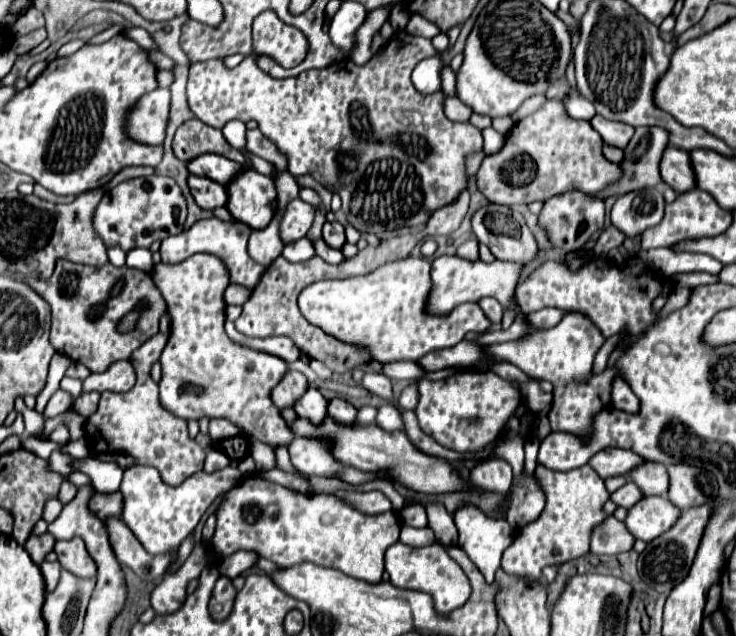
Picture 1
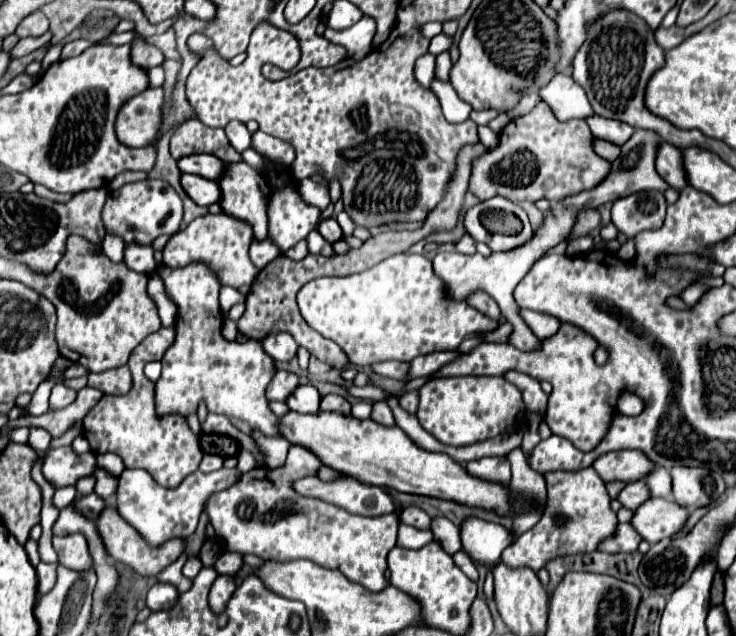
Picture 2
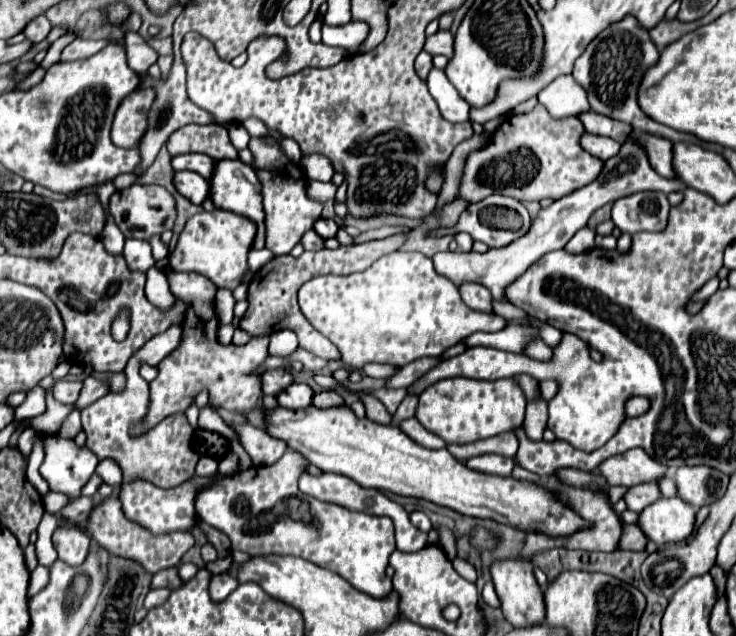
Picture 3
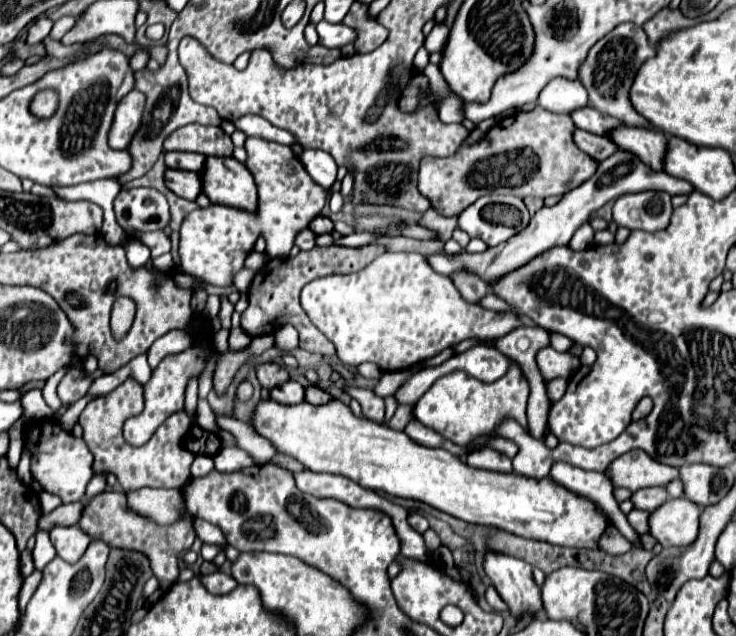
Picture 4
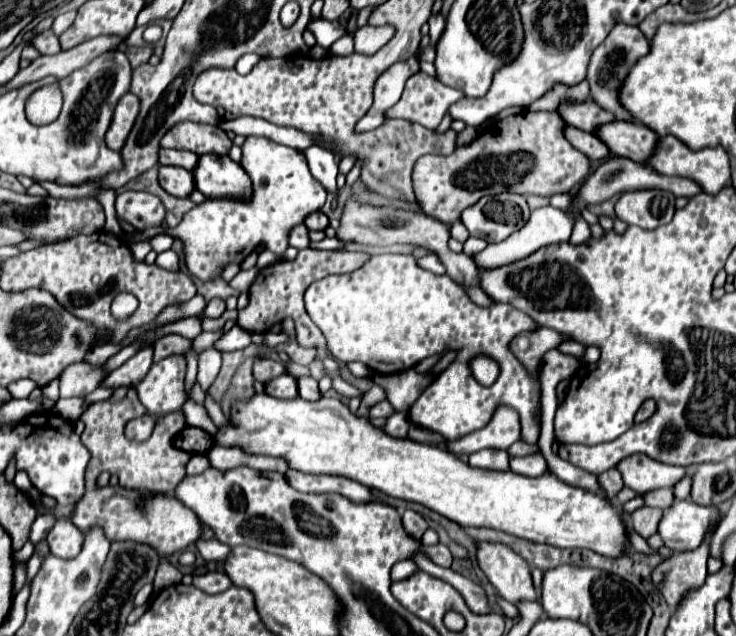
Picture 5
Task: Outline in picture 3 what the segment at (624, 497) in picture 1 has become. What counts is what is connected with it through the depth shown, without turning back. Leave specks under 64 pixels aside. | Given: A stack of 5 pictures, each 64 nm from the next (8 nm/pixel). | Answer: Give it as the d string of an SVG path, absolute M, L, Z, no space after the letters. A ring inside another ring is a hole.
M654 482L650 484L640 484L640 486L632 486L626 490L624 494L624 502L630 510L634 512L640 512L642 508L646 508L648 504L656 502L660 498L660 490Z

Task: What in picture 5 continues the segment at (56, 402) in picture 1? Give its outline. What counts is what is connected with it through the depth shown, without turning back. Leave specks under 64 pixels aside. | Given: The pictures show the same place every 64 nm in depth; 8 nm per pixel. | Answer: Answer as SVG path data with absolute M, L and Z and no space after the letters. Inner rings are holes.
M74 362L60 374L60 398L84 398L104 380L102 368Z

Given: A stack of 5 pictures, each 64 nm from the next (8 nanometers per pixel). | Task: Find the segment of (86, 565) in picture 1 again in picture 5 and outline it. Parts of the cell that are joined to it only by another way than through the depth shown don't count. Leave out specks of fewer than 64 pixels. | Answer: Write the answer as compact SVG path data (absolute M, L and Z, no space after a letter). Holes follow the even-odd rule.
M60 514L58 522L48 534L48 544L52 554L72 560L76 558L76 554L80 554L82 542L84 542L84 534L70 520L64 520L64 516Z

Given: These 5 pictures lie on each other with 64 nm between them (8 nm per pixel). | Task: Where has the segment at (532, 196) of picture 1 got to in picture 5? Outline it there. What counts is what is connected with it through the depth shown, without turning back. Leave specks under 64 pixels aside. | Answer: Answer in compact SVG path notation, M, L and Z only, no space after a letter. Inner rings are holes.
M524 112L492 120L468 146L458 146L448 156L422 156L414 166L414 192L424 214L442 222L456 222L464 208L486 194L536 194L554 196L570 192L592 170L588 156L578 152L564 136L564 120L558 112Z

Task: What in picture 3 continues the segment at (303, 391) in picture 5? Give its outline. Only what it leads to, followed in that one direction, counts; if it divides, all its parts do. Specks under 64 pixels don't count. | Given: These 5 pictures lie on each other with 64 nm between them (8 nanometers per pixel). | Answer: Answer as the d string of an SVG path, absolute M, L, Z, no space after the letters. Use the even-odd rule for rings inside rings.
M322 390L314 394L314 406L316 408L336 408L336 406L344 406L344 400L340 394L332 390Z

